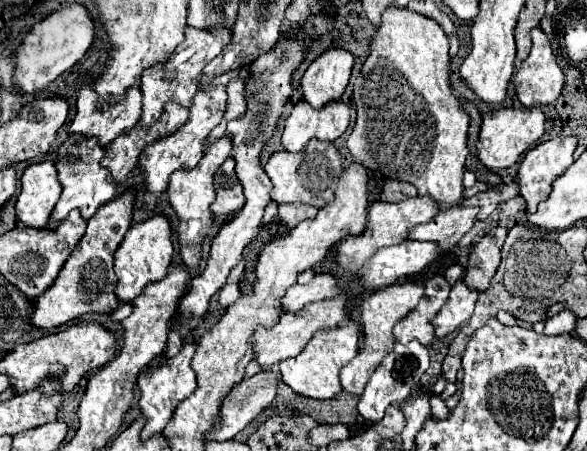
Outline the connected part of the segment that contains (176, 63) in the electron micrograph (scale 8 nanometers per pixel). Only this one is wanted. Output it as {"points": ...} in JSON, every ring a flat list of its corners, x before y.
{"points":[[188,27,184,31,184,41,176,47,176,53,170,55,166,65,152,67,150,71,146,71,146,75,142,75,142,85,140,85,142,87,142,117,140,117,138,125,142,129,150,129,160,119,160,115,164,113,164,105,168,101,190,109,192,99,194,99,196,89,198,89,196,87,198,75,216,55,220,55,224,51,224,47,230,43,230,39,232,39,232,31,208,33,208,31,198,31,198,29]]}

